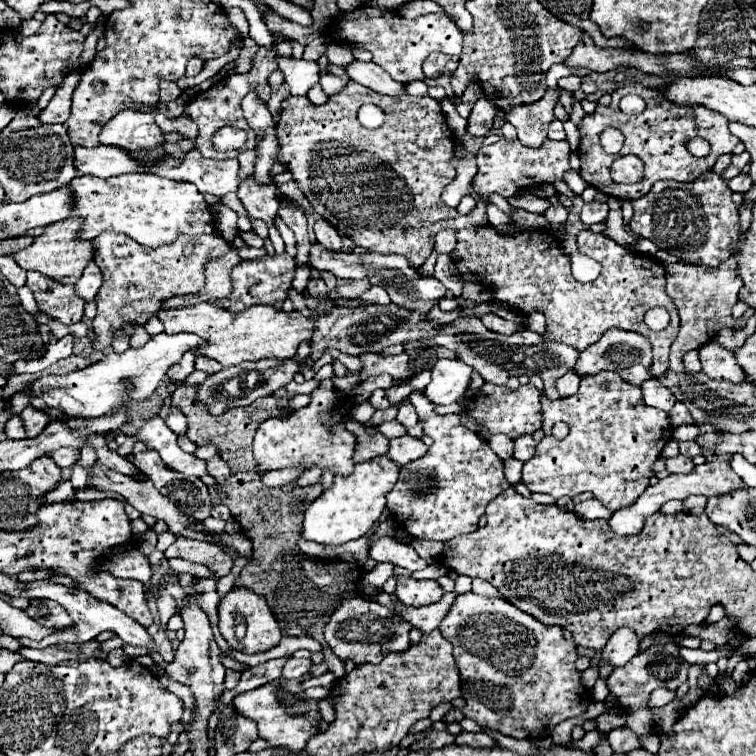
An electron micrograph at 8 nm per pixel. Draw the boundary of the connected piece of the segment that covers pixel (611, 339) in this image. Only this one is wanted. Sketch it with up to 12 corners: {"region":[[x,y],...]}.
{"region":[[610,329],[586,347],[578,375],[616,371],[642,385],[652,377],[650,341]]}

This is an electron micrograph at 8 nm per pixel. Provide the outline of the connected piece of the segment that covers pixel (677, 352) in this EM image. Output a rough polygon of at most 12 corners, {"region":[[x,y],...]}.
{"region":[[672,263],[666,293],[680,313],[670,369],[734,327],[742,279],[720,267]]}

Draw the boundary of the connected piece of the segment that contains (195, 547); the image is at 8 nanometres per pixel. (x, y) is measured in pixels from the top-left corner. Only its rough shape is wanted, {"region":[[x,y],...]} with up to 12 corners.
{"region":[[178,537],[166,559],[200,563],[224,577],[234,559],[218,545]]}

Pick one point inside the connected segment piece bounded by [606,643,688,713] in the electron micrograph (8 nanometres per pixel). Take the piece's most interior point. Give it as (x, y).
(658, 666)

